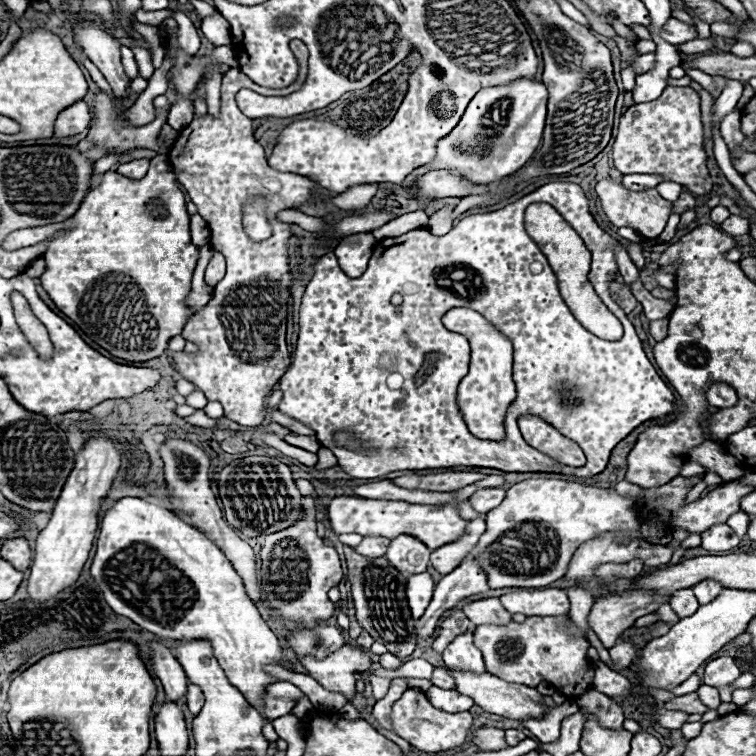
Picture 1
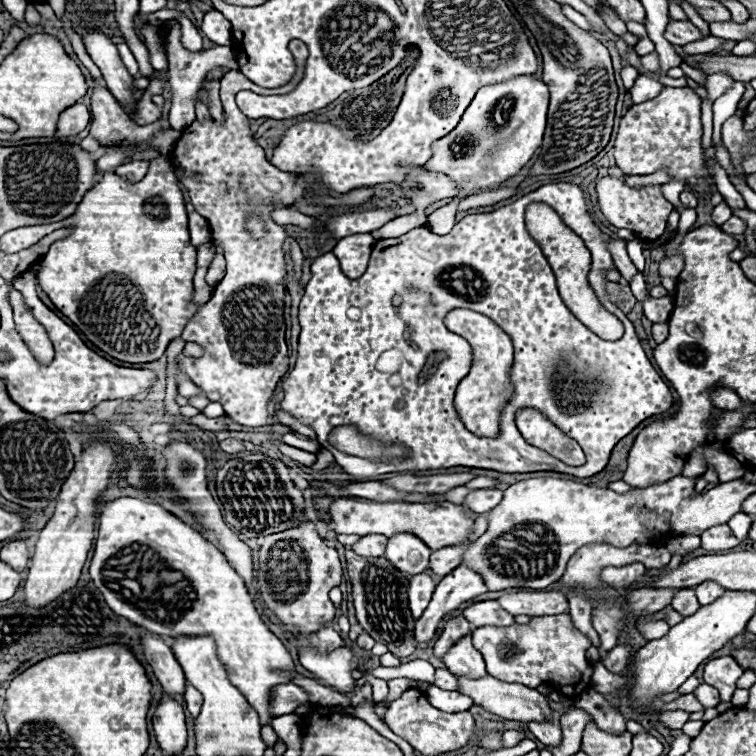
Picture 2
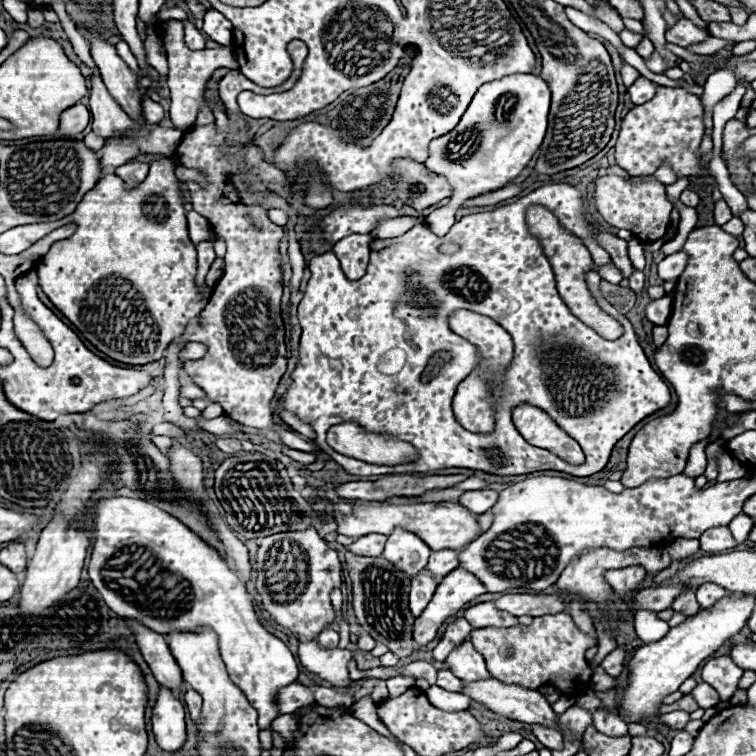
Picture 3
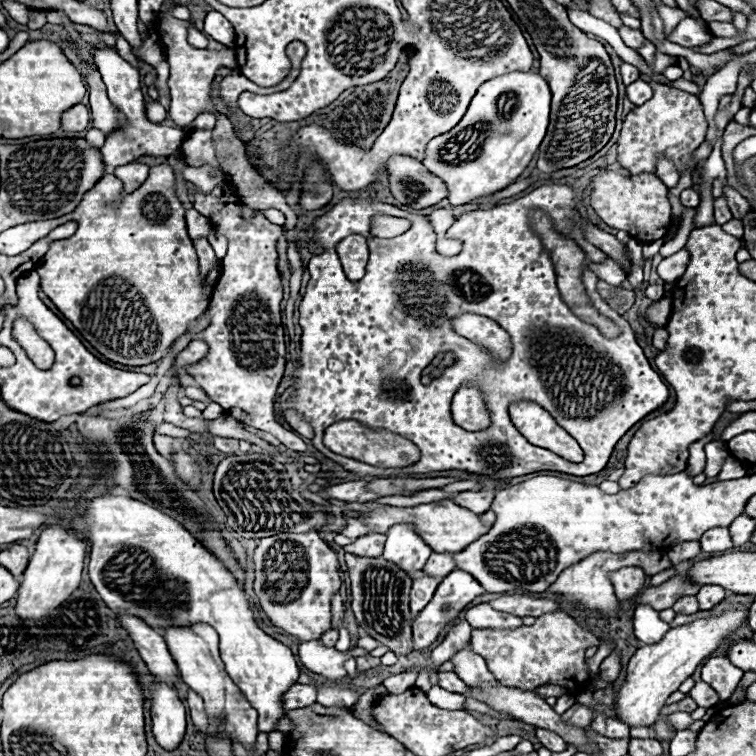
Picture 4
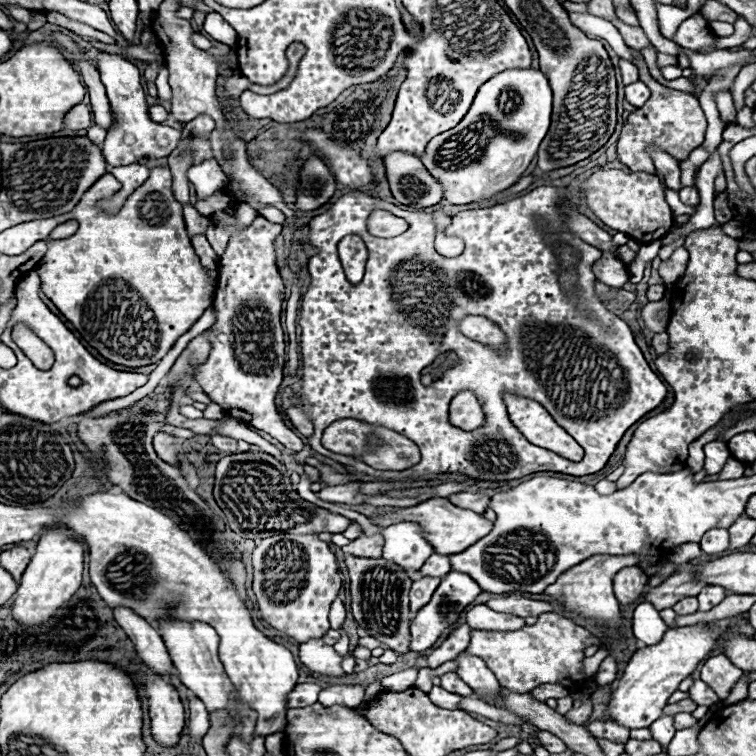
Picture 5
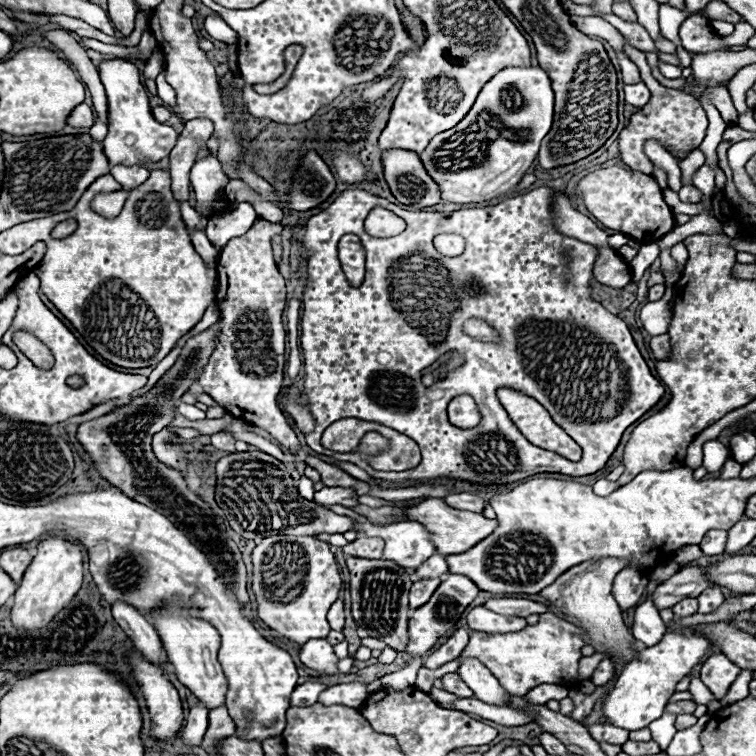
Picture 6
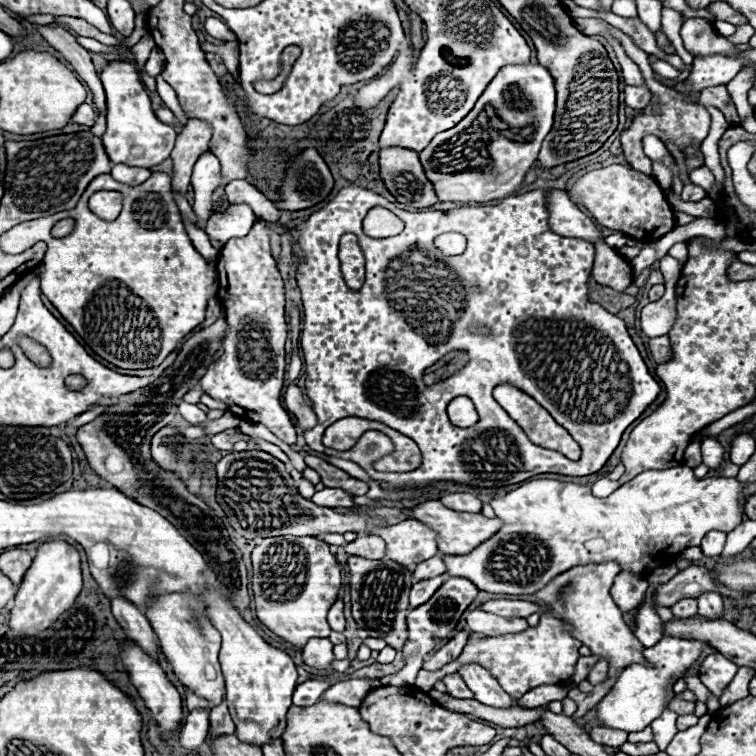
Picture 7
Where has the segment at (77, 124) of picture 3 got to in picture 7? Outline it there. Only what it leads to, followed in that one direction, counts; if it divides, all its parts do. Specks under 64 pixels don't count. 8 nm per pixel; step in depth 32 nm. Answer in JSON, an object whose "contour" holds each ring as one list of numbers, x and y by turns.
{"contour":[[82,104,76,114,72,116,70,122,74,124,84,124,84,126,94,126,96,124,96,118,98,118,98,112,90,106,90,104]]}

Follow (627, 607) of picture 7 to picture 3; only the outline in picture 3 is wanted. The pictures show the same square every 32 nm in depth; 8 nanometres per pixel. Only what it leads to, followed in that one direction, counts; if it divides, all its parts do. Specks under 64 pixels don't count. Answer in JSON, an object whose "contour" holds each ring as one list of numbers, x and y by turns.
{"contour":[[626,566,626,568,606,572,606,580,610,582,610,586,614,588,614,592,620,598,626,598,626,596,632,596,634,592,638,592,644,582,644,576,646,576,646,572,642,566]]}

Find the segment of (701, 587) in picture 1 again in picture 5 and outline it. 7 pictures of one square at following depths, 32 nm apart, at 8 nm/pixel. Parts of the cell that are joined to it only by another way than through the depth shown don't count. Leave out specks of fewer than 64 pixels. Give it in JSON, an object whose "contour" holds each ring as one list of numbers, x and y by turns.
{"contour":[[706,586,706,588,698,594,700,612,708,612,708,610,712,610,712,608,718,606,724,598,726,598,724,588,720,588,720,586]]}

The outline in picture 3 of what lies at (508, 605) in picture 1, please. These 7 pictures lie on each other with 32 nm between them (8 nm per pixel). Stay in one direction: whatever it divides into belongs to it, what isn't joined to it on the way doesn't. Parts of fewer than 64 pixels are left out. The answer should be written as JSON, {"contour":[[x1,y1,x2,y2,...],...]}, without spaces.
{"contour":[[504,594,494,600,494,606,510,612,514,616,544,616,544,614,558,614,566,610,566,602,560,594]]}

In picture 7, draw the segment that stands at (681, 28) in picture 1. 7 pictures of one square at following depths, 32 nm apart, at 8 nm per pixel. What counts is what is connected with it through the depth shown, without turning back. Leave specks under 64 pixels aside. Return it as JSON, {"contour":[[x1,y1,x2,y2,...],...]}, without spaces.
{"contour":[[690,18,682,24,682,40,684,48,692,56,712,56,712,54,722,54,722,56,740,56,742,50,736,48,728,38,718,34,712,26,712,22,704,18]]}

